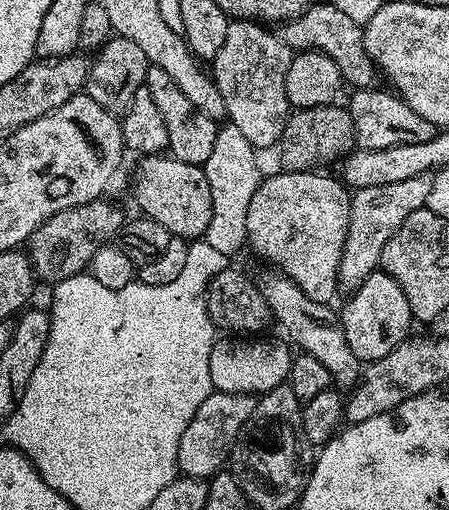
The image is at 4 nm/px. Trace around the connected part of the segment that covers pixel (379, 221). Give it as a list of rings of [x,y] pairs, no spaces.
[[[432,175],[407,178],[404,182],[388,182],[388,186],[368,186],[359,188],[350,197],[350,221],[348,222],[348,238],[344,242],[344,250],[340,254],[340,270],[338,282],[343,289],[358,288],[380,268],[380,254],[384,250],[384,242],[400,230],[404,218],[418,208],[426,206],[428,190],[432,188]]]

